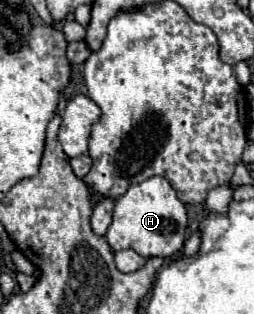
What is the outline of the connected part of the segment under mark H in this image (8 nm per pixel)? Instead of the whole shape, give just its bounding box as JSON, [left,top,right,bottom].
[105,176,186,258]

